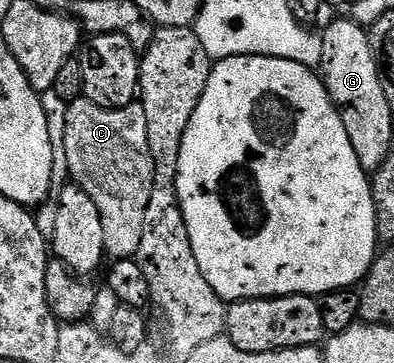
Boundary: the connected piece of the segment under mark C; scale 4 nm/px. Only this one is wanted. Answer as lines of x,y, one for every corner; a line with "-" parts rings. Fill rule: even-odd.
81,95
75,96
75,101
71,100
66,107
68,123
64,127
64,147
68,151
68,171
70,181
86,192
96,203
96,211
100,211
102,222
104,223
104,247
107,254
114,259
134,259
137,258
140,247
140,235
144,235
144,211
148,211
148,199
152,199
152,187
154,186
154,164
152,163
152,151
148,151
148,115
144,115
144,107
141,103
125,105
119,109
105,109
96,103
92,103

